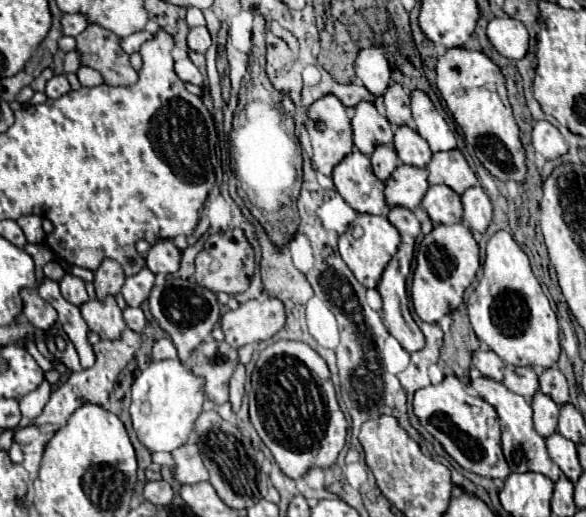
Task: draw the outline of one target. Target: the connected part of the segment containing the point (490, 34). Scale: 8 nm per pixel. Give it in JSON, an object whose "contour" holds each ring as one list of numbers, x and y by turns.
{"contour":[[509,16,493,18,487,26,487,38,499,50,499,54,511,60,521,60,529,48,527,28,523,22]]}

